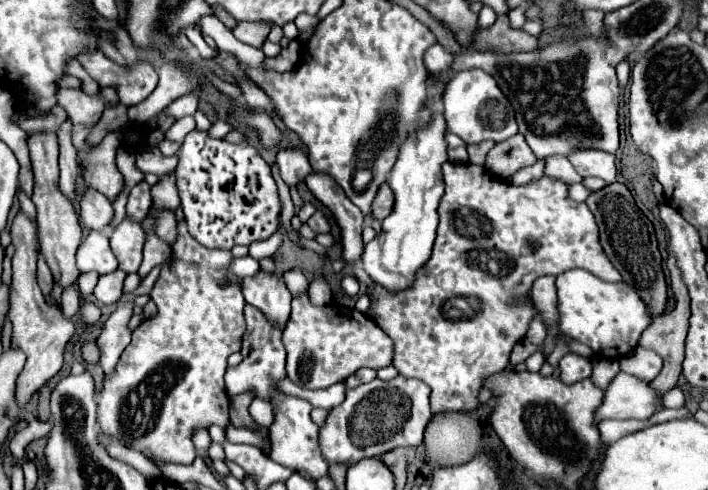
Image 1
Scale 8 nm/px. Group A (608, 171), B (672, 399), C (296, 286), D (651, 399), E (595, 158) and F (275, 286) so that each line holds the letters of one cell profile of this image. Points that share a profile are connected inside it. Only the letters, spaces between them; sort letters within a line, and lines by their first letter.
A E
B
C
D
F

